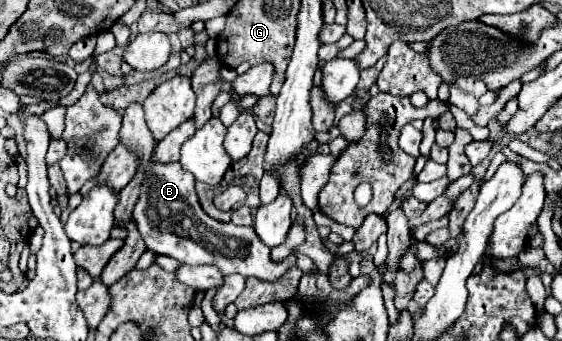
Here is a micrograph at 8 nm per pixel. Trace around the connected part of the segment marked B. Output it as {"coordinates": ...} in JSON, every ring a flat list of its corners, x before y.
{"coordinates":[[134,103,126,109,124,119,122,119,122,129,120,129,120,143,126,145,130,151,134,151,138,155,138,171,144,171,146,177,140,185,140,195,138,201,132,209,132,219,146,243,148,249,152,249,158,255,168,255,172,259,176,259,178,263,186,263,186,265,214,265,218,267,224,275,232,275,232,273,240,273,244,277,256,277,260,281,278,281,288,269,292,269,296,265,296,255,288,255,284,261,274,263,270,259,270,249,264,247,264,243,260,243,260,239,256,239,256,233,252,231,252,227,238,227,234,223,220,223,212,217,208,217,198,199,196,199,196,191,194,191,194,175,184,171,180,167,180,163,156,163,152,161,154,155,154,147,156,147,156,139,152,137,152,133,148,131,146,123,144,123,144,111,142,105]]}

